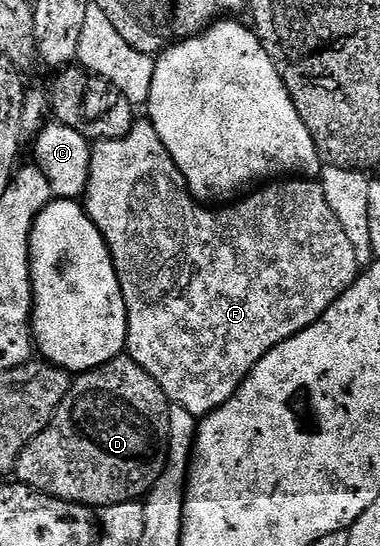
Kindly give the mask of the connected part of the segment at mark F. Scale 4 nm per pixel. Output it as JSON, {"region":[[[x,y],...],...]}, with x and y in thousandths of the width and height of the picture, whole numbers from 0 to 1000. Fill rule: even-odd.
{"region":[[[389,220],[358,225],[355,249],[255,260],[242,277],[234,335],[218,357],[218,375],[224,390],[255,412],[279,447],[287,449],[287,467],[297,473],[297,489],[318,522],[339,595],[337,654],[350,656],[355,667],[376,672],[421,703],[447,738],[479,742],[521,769],[597,740],[597,733],[608,733],[616,718],[634,709],[634,698],[666,679],[682,659],[692,659],[692,652],[703,652],[703,645],[713,645],[713,637],[745,630],[745,623],[797,608],[797,601],[837,590],[850,571],[861,571],[861,564],[871,564],[871,557],[882,557],[892,540],[939,511],[945,493],[934,460],[913,440],[913,430],[903,425],[882,390],[863,379],[842,332],[729,330],[589,381],[553,381],[521,370],[497,353],[487,324],[471,315],[466,302],[445,291],[429,256],[418,256],[418,242],[408,242],[400,223]]]}

